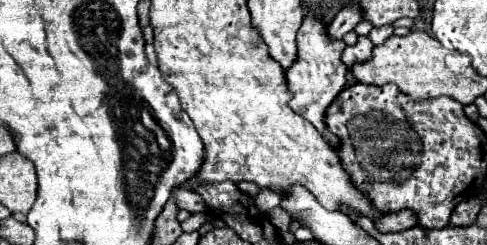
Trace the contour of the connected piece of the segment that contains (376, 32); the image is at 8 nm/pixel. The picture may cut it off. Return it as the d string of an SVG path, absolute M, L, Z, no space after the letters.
M382 26L382 28L372 28L370 30L370 34L368 34L368 38L370 38L370 42L374 44L374 46L378 46L378 44L382 44L390 34L392 34L392 26Z

